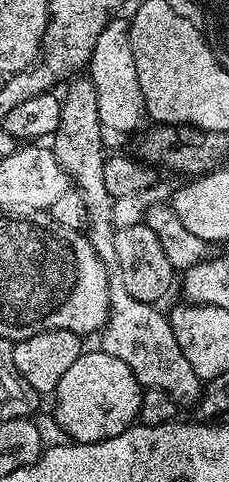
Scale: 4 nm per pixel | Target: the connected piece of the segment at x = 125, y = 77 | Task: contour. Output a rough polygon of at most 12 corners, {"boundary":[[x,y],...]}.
{"boundary":[[110,19],[88,75],[107,133],[147,123],[129,19]]}

